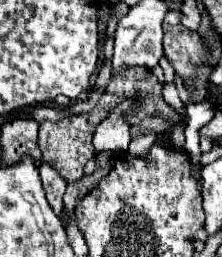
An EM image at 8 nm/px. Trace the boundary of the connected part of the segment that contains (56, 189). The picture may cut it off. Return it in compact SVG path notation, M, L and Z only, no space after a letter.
M45 162L39 166L39 174L41 174L43 190L47 194L47 200L49 200L51 208L53 208L53 212L61 216L61 212L63 212L63 194L65 194L67 182Z

